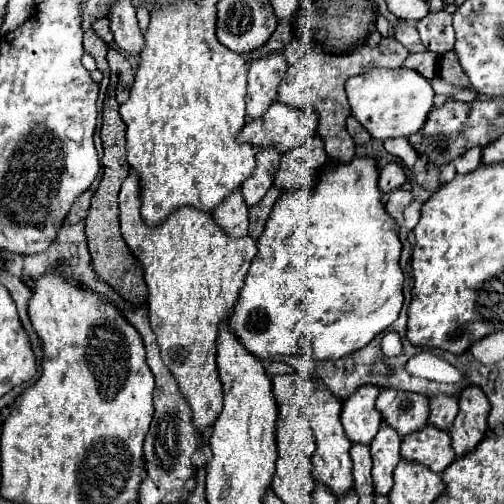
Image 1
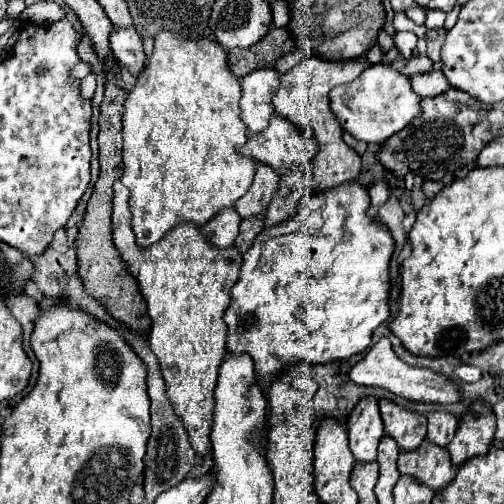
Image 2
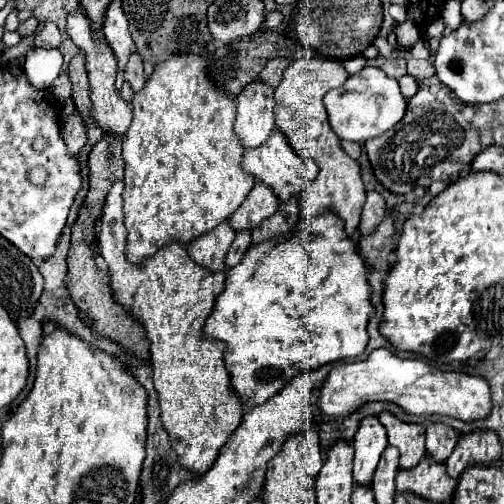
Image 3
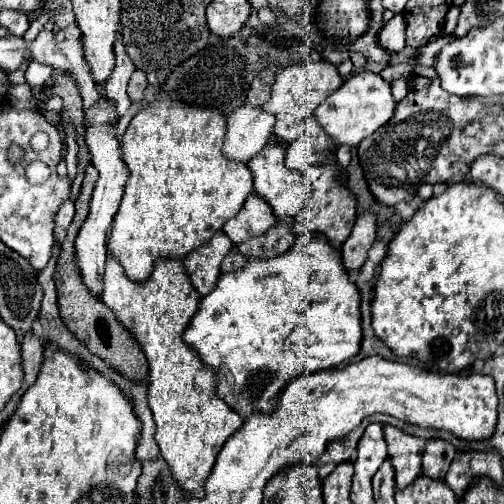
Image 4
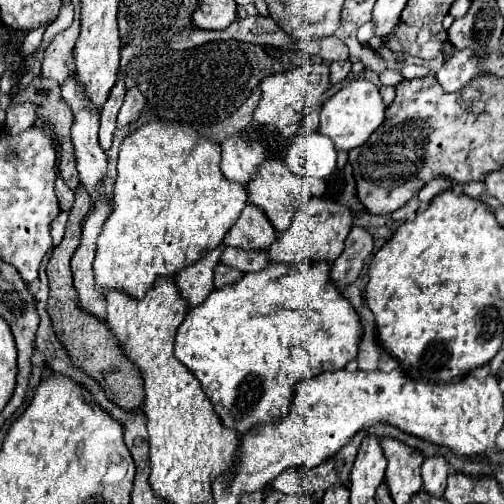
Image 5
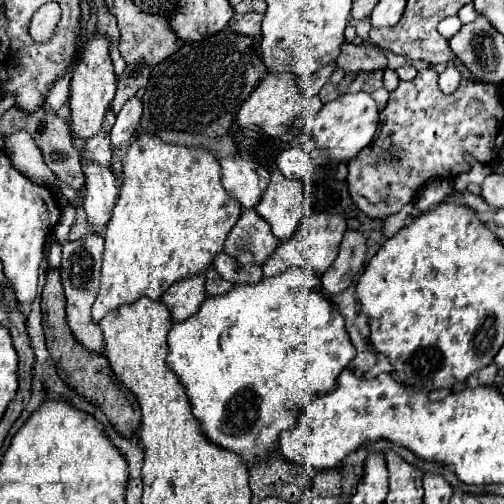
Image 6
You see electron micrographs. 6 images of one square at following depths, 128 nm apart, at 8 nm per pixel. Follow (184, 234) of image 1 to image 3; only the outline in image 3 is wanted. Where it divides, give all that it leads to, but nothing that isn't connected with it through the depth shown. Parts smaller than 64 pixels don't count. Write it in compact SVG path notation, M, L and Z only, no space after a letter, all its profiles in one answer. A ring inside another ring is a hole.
M122 182L110 188L100 232L100 248L110 270L112 296L144 326L146 338L150 340L150 362L154 388L158 392L160 420L178 454L180 466L188 472L204 474L212 468L220 448L242 420L240 400L236 392L230 390L230 374L222 362L224 344L200 336L214 308L214 300L224 288L226 272L208 272L200 264L194 264L182 242L162 246L140 266L128 262L124 256L126 228L122 222L122 190Z

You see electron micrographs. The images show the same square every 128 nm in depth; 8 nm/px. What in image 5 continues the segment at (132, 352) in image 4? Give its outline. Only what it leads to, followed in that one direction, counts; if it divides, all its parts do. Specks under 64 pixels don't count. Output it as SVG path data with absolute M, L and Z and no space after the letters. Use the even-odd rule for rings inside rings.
M84 186L76 188L76 200L74 206L70 210L68 216L68 224L66 224L66 234L64 240L60 242L60 246L54 248L50 260L48 260L48 282L50 282L50 296L48 296L48 314L52 320L52 328L60 340L60 344L64 344L72 364L80 370L84 370L88 376L92 376L106 392L108 398L118 404L124 410L140 410L142 402L144 402L144 390L142 390L142 378L140 372L136 370L136 366L124 356L124 352L120 350L120 346L116 344L114 334L110 332L110 328L92 318L90 314L86 314L84 310L80 310L78 300L76 300L76 292L72 288L72 270L70 270L70 258L72 252L78 246L80 234L82 234L82 220L90 210L90 194Z

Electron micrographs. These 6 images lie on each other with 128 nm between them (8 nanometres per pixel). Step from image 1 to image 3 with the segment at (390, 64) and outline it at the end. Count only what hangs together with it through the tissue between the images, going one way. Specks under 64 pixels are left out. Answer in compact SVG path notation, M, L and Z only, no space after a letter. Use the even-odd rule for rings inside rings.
M302 58L294 60L282 74L280 86L274 90L274 114L276 128L286 136L288 144L298 156L304 156L318 166L316 180L300 194L300 220L314 220L314 216L330 210L344 220L344 230L348 236L356 234L360 210L366 202L366 192L362 186L360 166L352 160L340 146L340 138L328 126L328 116L324 110L324 94L330 88L338 88L348 80L348 72L338 60L330 58Z

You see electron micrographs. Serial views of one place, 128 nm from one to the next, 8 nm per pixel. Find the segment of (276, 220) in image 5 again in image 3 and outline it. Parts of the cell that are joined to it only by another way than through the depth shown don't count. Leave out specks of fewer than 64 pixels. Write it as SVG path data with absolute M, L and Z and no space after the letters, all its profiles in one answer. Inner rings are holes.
M274 130L270 134L270 138L260 146L260 148L250 148L244 152L244 160L242 160L242 168L252 174L256 180L264 182L276 196L280 202L290 200L294 194L300 194L308 182L314 180L316 176L316 166L312 162L306 162L304 158L300 158L292 146L288 144L288 140L284 138L282 132Z

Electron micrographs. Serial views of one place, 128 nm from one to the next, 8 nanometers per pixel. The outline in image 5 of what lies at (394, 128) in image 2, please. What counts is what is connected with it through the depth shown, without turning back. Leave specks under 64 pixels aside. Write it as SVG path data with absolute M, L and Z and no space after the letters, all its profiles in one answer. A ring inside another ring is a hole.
M352 78L342 84L342 88L324 102L324 108L320 110L320 134L330 136L336 144L336 150L350 152L352 148L362 146L372 132L384 122L386 104L382 102L382 96L378 92L378 86L364 78Z

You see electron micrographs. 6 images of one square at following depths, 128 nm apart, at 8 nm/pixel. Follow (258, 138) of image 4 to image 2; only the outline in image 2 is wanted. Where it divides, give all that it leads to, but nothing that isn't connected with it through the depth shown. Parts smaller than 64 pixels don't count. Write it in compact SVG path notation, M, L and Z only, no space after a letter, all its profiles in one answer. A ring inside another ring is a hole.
M274 68L256 70L242 80L240 118L246 124L248 136L256 136L264 130L274 114L272 96L280 84L280 74Z

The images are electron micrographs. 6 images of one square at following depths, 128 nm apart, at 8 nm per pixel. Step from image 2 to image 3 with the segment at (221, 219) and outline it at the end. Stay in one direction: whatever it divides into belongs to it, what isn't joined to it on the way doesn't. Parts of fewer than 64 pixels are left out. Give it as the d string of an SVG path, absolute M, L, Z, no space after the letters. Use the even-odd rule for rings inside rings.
M222 222L214 230L192 240L188 246L188 254L196 264L202 264L206 270L220 272L224 268L224 256L234 236L236 232L230 228L230 224Z

